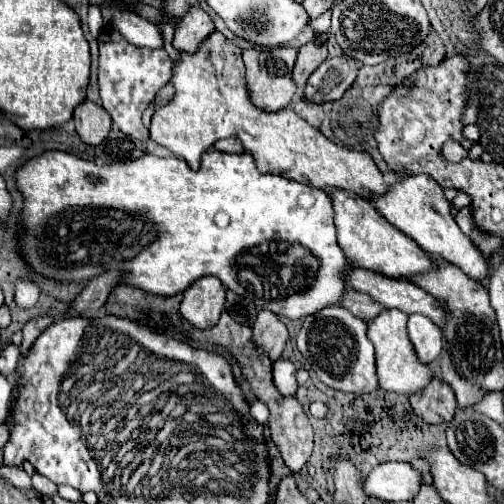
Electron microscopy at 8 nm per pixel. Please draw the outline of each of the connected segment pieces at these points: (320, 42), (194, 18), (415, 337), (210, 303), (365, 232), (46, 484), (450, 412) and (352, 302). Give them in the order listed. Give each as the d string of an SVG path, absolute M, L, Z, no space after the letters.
M316 39L316 41L310 41L304 47L300 47L298 59L296 59L296 65L292 71L292 81L298 85L298 89L306 87L306 81L312 75L312 71L322 61L326 61L326 57L328 57L328 49L326 49L324 39Z
M200 7L190 9L190 13L178 21L176 35L174 35L174 47L184 51L196 51L198 43L214 31L214 23L208 17L208 13Z
M418 313L410 315L408 317L408 337L422 363L432 363L440 357L442 347L444 347L442 331L428 317L418 315Z
M214 277L196 279L186 291L180 303L182 317L198 329L210 329L218 323L224 309L226 289Z
M328 189L328 193L334 205L338 245L354 267L372 269L394 279L404 279L414 273L426 273L432 269L432 257L422 251L408 235L402 235L402 231L378 215L378 211L364 197L342 189Z
M36 472L33 474L31 481L34 489L41 496L53 496L57 493L57 485Z
M432 377L422 391L410 395L410 407L426 423L448 423L454 417L458 403L450 385Z
M346 289L346 293L342 295L342 301L338 305L348 309L356 317L360 317L362 321L370 321L382 311L382 305L374 303L368 295L362 295L362 293L356 293L356 291L350 291L350 289Z

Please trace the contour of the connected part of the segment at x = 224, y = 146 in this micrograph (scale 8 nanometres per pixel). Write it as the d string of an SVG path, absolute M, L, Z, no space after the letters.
M234 137L216 141L216 143L214 143L214 149L216 149L216 151L224 151L224 153L240 153L240 151L244 151L244 149L242 149L242 143L240 143L238 139L234 139Z

